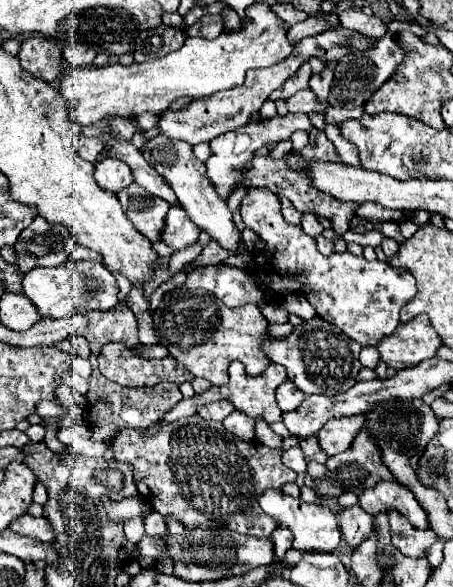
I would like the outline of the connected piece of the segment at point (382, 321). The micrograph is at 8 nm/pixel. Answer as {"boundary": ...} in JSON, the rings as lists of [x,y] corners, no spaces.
{"boundary":[[[252,188],[246,198],[242,200],[242,220],[248,228],[252,228],[260,240],[264,242],[264,250],[253,256],[255,266],[249,270],[231,267],[225,264],[209,265],[205,268],[196,268],[188,274],[188,280],[184,284],[184,288],[188,290],[206,290],[210,294],[214,294],[218,300],[222,300],[226,306],[236,308],[236,306],[244,306],[244,304],[256,304],[258,308],[264,308],[266,304],[284,298],[286,294],[302,294],[316,310],[316,314],[320,318],[324,318],[326,322],[338,326],[346,336],[350,336],[352,340],[356,340],[362,346],[376,346],[384,336],[390,336],[396,326],[398,326],[398,314],[400,308],[414,298],[416,294],[416,284],[414,284],[414,276],[406,270],[396,270],[392,268],[388,262],[368,262],[364,256],[354,256],[350,252],[344,254],[332,254],[332,256],[322,256],[316,248],[316,240],[308,234],[304,234],[302,226],[294,226],[288,224],[282,218],[280,212],[280,202],[278,196],[266,188]]]}

